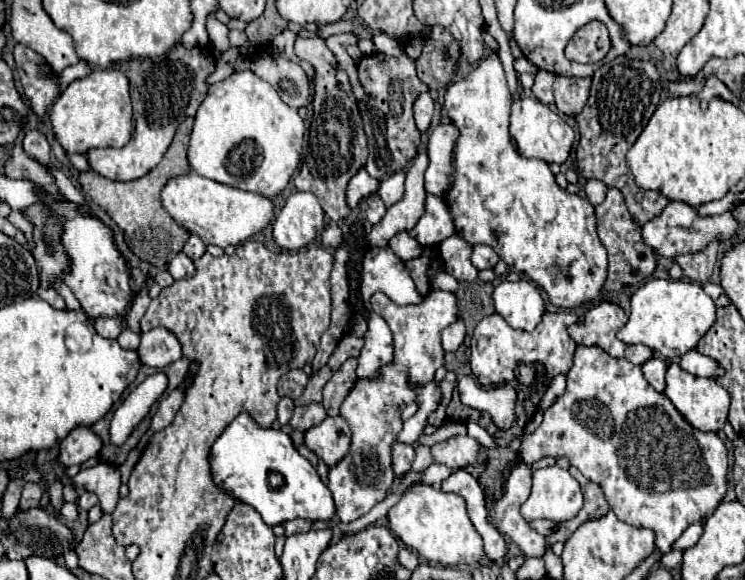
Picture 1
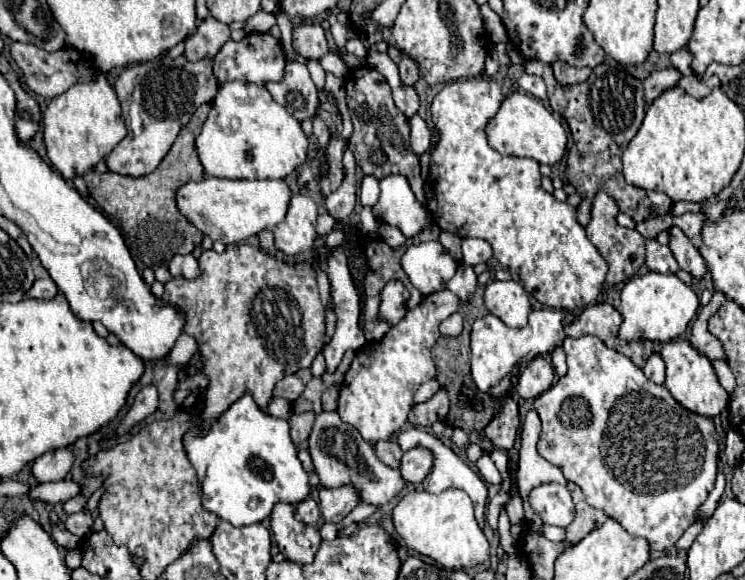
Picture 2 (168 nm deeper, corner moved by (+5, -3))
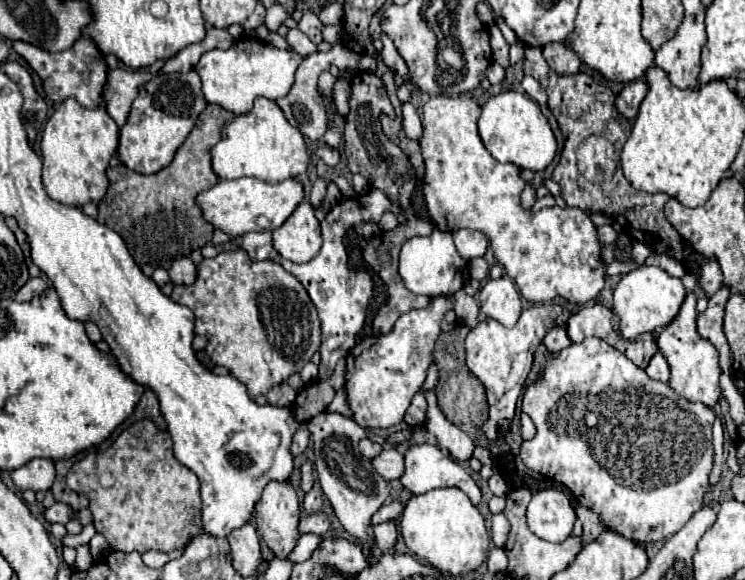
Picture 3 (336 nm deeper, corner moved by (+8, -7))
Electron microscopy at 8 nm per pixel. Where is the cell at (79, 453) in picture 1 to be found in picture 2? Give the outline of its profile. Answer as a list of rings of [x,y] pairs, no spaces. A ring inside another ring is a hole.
[[[69,448],[51,450],[33,462],[31,474],[35,476],[37,482],[59,482],[67,476],[71,464],[73,464],[73,454]]]

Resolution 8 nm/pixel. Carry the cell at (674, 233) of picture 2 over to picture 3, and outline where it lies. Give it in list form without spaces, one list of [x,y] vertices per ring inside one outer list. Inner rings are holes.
[[[690,292],[678,312],[678,316],[658,334],[656,340],[660,352],[666,356],[666,362],[670,364],[670,388],[678,392],[678,396],[690,400],[690,402],[702,402],[708,408],[712,408],[720,400],[720,366],[718,366],[718,352],[716,348],[702,340],[696,332],[696,296]]]

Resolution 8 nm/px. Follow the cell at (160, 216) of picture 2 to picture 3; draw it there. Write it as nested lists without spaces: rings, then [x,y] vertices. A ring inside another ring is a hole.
[[[208,104],[206,110],[200,112],[184,144],[176,150],[174,160],[156,174],[144,176],[122,164],[108,168],[106,176],[110,186],[98,204],[98,220],[122,236],[138,266],[150,264],[154,268],[168,268],[172,260],[190,256],[192,250],[210,242],[214,228],[202,218],[194,198],[218,182],[218,176],[210,166],[210,148],[220,140],[220,128],[230,118],[234,118],[234,114],[226,112],[222,106]]]

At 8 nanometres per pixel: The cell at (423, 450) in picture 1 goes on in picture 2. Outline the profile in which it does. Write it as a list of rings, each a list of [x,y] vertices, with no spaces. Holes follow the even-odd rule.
[[[321,412],[315,418],[315,426],[309,436],[309,452],[313,456],[319,480],[325,488],[339,488],[339,486],[351,484],[359,492],[361,502],[365,502],[365,504],[383,506],[391,498],[395,498],[401,492],[401,488],[405,486],[405,480],[401,480],[401,472],[397,472],[397,468],[390,468],[383,464],[375,455],[373,446],[361,438],[357,428],[345,424],[337,412]],[[345,438],[347,438],[347,442],[351,440],[351,444],[357,446],[357,454],[353,454],[353,458],[345,456],[345,454],[339,456],[337,454],[339,450],[335,450],[335,444]]]

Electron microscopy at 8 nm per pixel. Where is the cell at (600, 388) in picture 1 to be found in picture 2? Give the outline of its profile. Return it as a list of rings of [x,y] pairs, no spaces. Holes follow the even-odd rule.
[[[597,336],[565,338],[563,348],[567,352],[567,374],[539,394],[531,406],[543,422],[539,454],[561,468],[563,476],[583,490],[591,506],[617,520],[631,536],[645,538],[651,550],[671,550],[693,524],[699,506],[715,484],[719,442],[713,420],[683,408],[665,386],[651,382],[627,356],[607,348]]]

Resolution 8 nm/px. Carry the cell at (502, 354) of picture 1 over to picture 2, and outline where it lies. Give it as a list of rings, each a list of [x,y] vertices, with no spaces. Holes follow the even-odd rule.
[[[551,308],[533,310],[529,314],[529,324],[523,326],[523,328],[509,328],[493,314],[487,314],[485,318],[479,318],[479,320],[473,322],[473,330],[471,330],[471,376],[473,376],[473,382],[475,382],[479,392],[501,398],[501,402],[503,402],[503,408],[499,410],[499,414],[495,416],[495,420],[491,420],[493,424],[499,424],[499,426],[489,424],[485,428],[487,438],[497,448],[511,450],[513,444],[515,444],[517,426],[501,426],[501,422],[505,418],[509,418],[511,424],[515,424],[515,420],[517,420],[517,410],[513,408],[515,404],[509,396],[509,388],[511,388],[513,378],[517,376],[519,364],[523,362],[523,358],[529,352],[531,352],[531,356],[539,356],[539,354],[549,354],[549,352],[553,352],[553,348],[561,346],[563,340],[565,340],[565,330],[563,328],[569,322],[573,322],[573,314],[569,310],[551,310]]]

